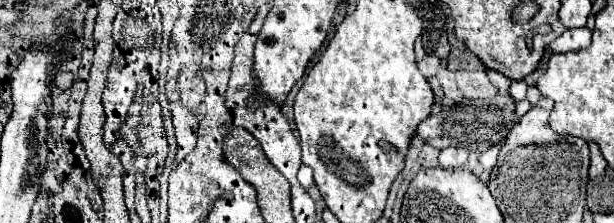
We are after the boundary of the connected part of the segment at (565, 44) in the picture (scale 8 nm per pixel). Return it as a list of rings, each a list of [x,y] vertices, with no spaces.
[[[587,26],[583,28],[571,28],[565,30],[561,36],[557,36],[551,44],[545,46],[551,54],[565,54],[565,52],[577,52],[591,44],[591,30]]]

